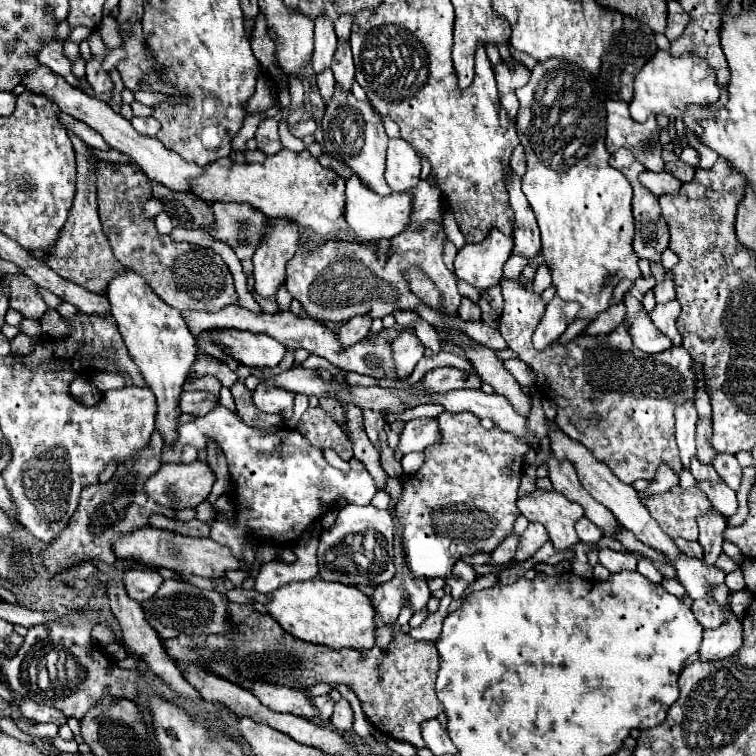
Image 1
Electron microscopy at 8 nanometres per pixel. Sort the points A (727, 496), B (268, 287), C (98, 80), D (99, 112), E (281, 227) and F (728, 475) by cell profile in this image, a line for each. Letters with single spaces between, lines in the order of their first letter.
A
B E
C
D
F

